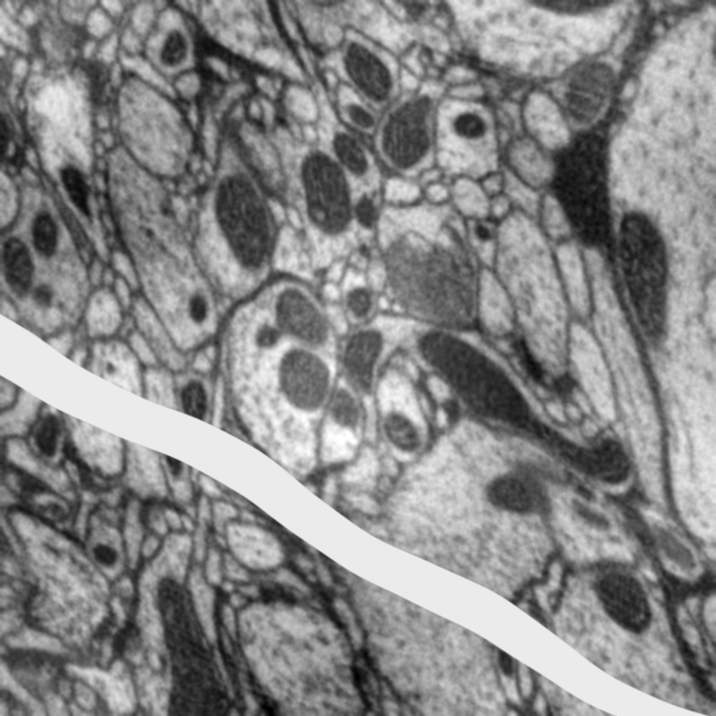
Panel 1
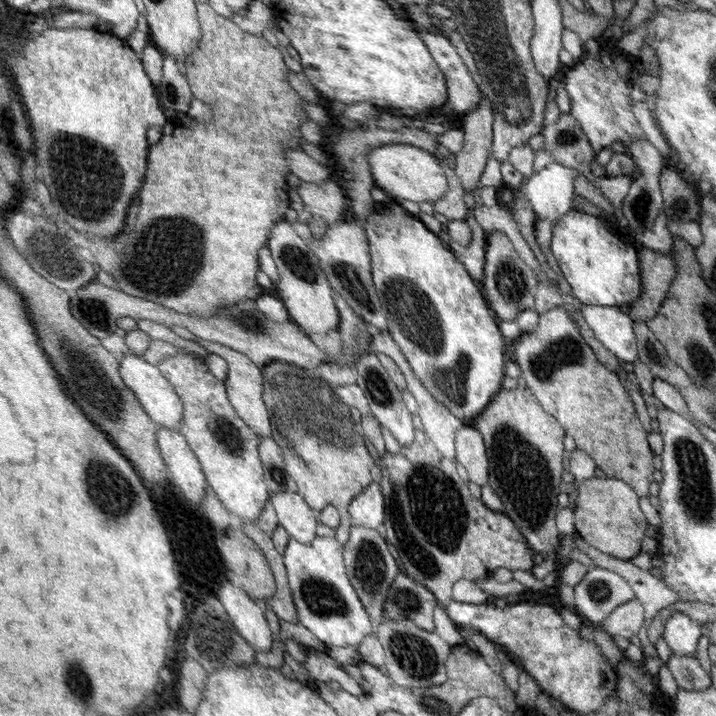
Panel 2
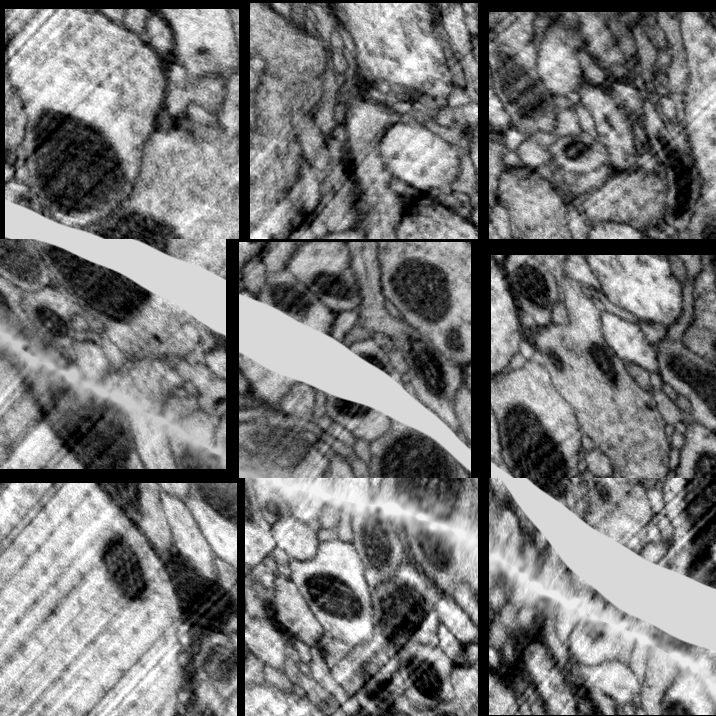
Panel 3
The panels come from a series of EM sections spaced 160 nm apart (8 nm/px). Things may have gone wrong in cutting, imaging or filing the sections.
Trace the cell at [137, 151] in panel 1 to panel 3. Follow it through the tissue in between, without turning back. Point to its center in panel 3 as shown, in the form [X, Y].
[619, 511]

